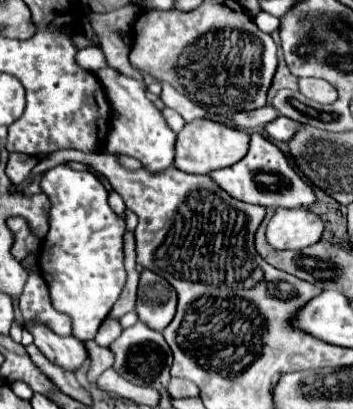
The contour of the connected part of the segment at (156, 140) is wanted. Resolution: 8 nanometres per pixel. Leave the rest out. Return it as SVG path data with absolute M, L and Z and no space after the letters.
M105 67L97 73L99 81L103 83L107 97L113 105L113 109L119 113L119 117L113 121L111 131L105 139L103 151L107 153L123 153L129 157L135 157L143 163L149 173L161 173L173 163L173 147L175 147L175 133L167 127L163 115L151 101L147 101L145 91L141 91L141 83L117 73L111 67Z

